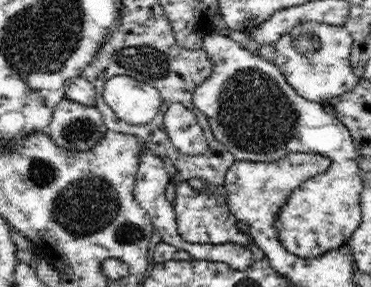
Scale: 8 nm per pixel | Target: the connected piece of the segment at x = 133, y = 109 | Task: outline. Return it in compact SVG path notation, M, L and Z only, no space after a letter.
M127 75L108 79L103 98L118 118L134 126L146 126L161 106L160 92L153 85Z

